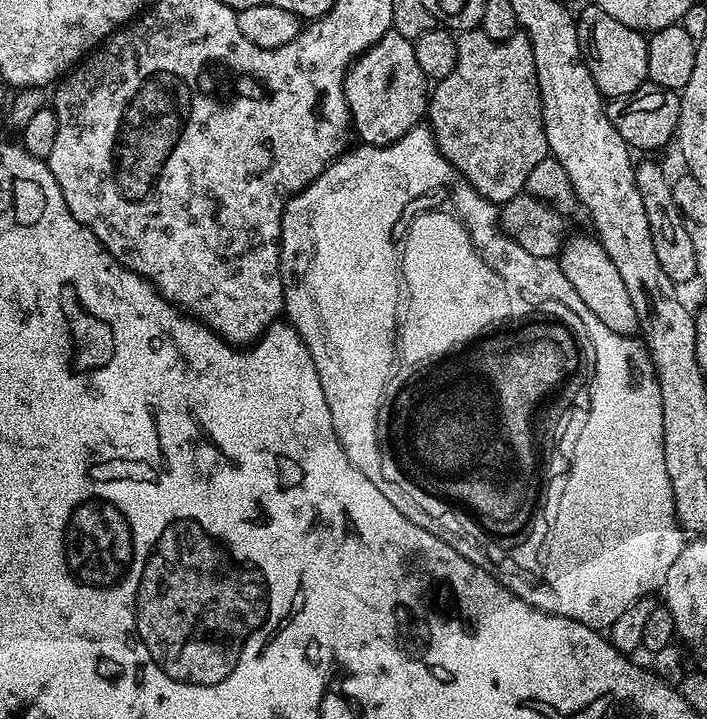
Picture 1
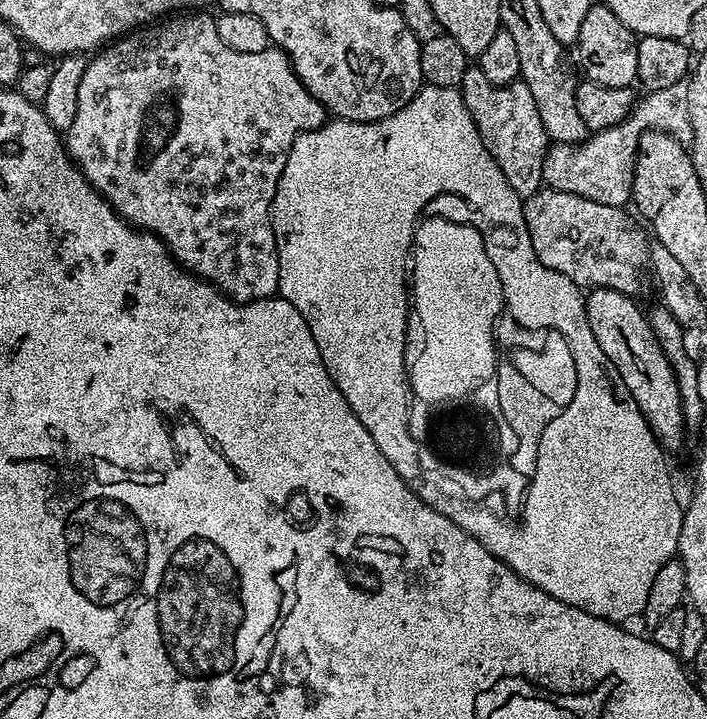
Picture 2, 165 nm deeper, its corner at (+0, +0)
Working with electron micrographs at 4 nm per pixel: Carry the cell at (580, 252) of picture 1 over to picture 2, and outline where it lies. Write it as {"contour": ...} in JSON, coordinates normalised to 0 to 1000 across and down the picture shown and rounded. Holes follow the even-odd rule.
{"contour":[[[839,401],[830,408],[826,420],[829,442],[835,448],[835,459],[840,459],[846,481],[851,481],[851,492],[868,513],[876,533],[883,535],[884,547],[897,554],[908,581],[928,611],[936,615],[946,630],[956,629],[966,620],[966,606],[970,602],[959,531],[919,453],[912,430],[905,430],[900,421],[895,413],[874,403]]]}

